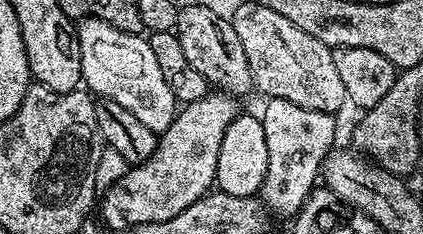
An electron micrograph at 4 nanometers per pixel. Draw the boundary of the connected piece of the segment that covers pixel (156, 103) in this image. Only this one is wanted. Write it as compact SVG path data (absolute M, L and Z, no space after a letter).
M98 19L80 20L76 28L82 84L94 96L119 101L119 105L135 113L147 129L158 133L168 129L177 116L179 104L155 61L155 53L151 53L148 38L144 34L123 33L123 29L115 29L115 25Z

